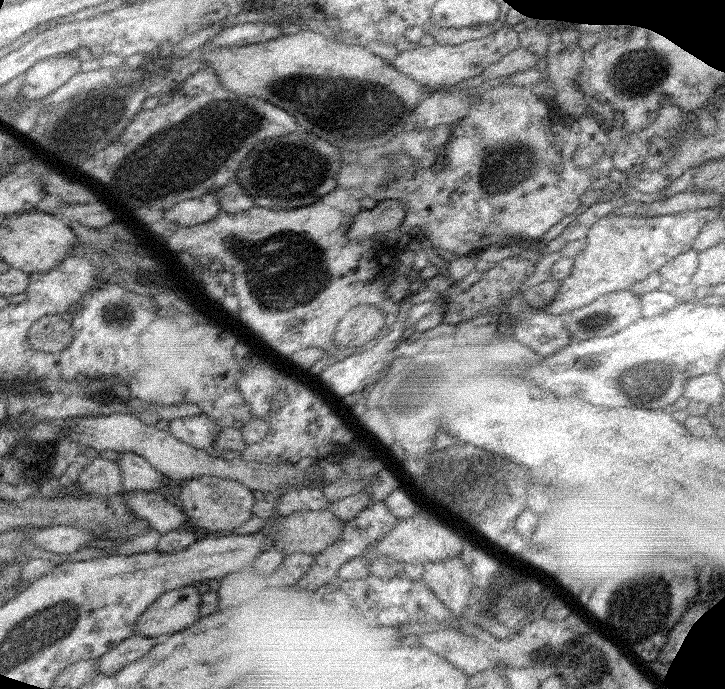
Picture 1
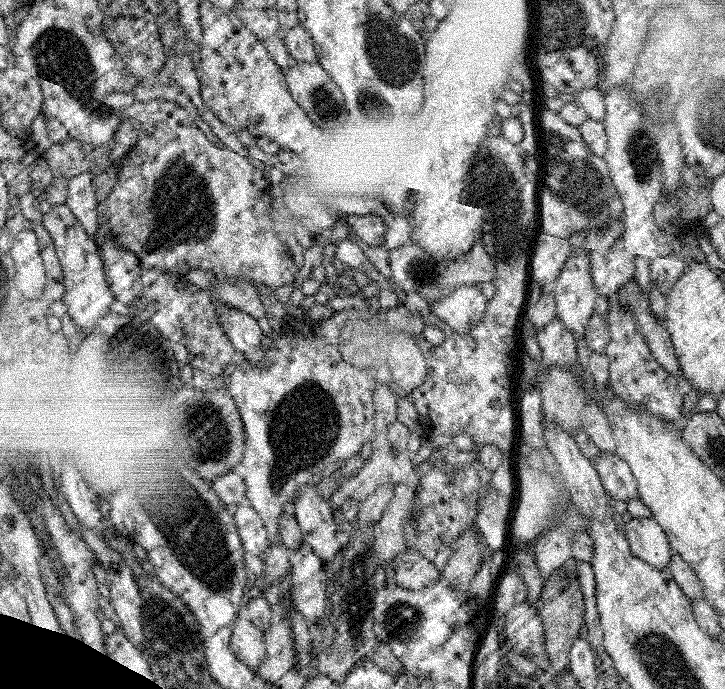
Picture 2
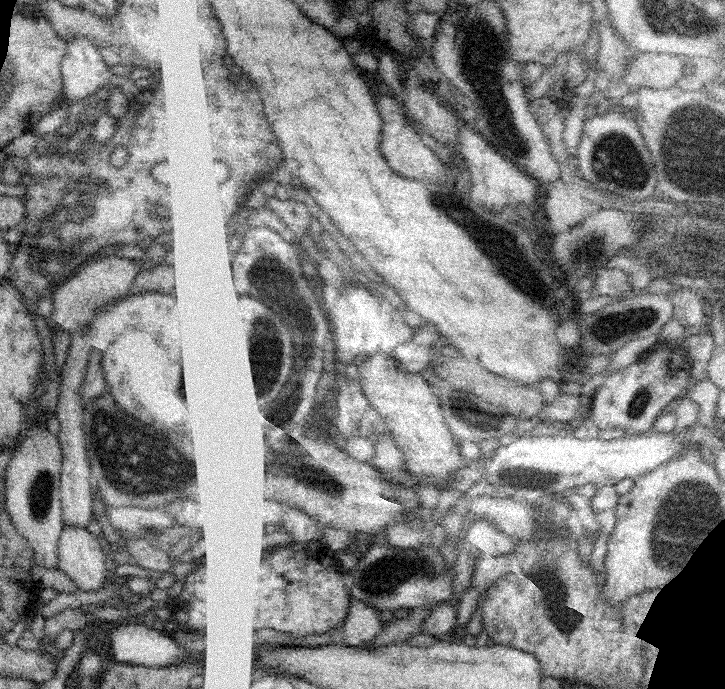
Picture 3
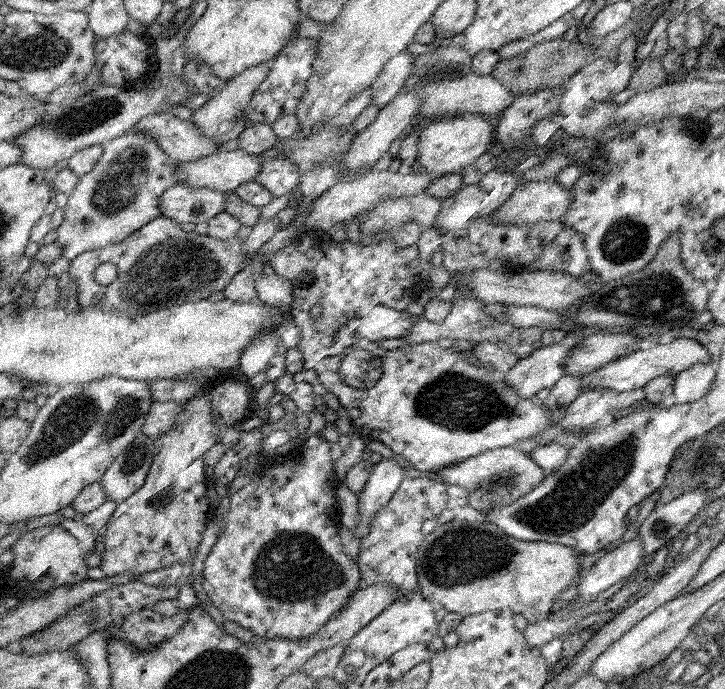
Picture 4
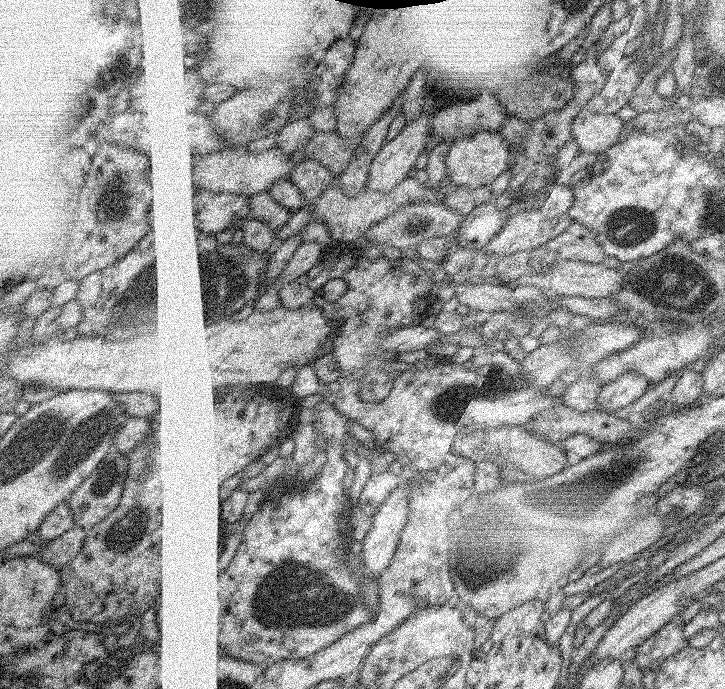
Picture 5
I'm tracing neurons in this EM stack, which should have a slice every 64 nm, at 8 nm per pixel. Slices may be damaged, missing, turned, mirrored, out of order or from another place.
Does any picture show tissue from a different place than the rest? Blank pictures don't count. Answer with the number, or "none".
3

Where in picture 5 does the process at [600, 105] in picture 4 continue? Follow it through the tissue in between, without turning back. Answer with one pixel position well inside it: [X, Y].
[595, 134]

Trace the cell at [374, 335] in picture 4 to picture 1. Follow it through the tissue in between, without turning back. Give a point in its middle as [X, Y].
[350, 373]

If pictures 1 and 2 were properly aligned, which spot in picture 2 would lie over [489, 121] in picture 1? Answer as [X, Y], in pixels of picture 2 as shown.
[141, 235]

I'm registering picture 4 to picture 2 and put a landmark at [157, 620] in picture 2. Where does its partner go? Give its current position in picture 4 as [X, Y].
[697, 475]

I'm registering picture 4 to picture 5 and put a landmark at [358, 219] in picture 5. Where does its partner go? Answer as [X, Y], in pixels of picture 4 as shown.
[325, 213]

